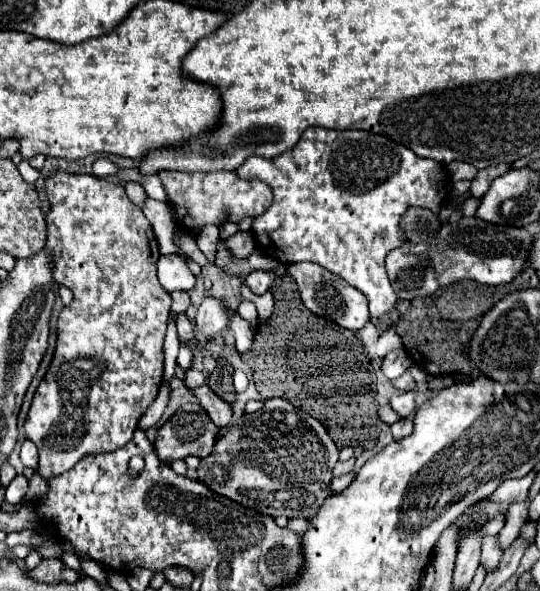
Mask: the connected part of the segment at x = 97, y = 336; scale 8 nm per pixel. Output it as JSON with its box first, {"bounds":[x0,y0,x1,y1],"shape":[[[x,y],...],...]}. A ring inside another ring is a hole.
{"bounds":[25,173,171,479],"shape":[[[55,173],[47,179],[45,183],[45,193],[51,201],[51,209],[47,213],[47,249],[55,255],[55,281],[69,287],[73,291],[73,303],[69,307],[65,307],[59,315],[57,321],[57,347],[55,347],[55,355],[53,361],[49,365],[47,375],[43,377],[43,381],[39,383],[35,397],[31,401],[27,419],[25,419],[25,433],[27,437],[37,445],[39,449],[39,467],[37,471],[41,473],[43,479],[51,479],[59,473],[65,473],[67,469],[71,469],[79,459],[83,459],[85,455],[97,455],[97,453],[111,453],[121,449],[125,443],[131,441],[133,431],[141,419],[141,415],[145,413],[145,409],[153,403],[153,399],[157,397],[157,391],[161,387],[163,381],[163,339],[165,339],[165,329],[167,329],[167,315],[169,315],[169,307],[171,307],[171,295],[161,287],[161,283],[157,281],[157,259],[159,259],[159,245],[155,239],[155,233],[151,229],[151,223],[145,219],[143,211],[133,205],[125,193],[125,187],[115,185],[107,179],[99,179],[95,175],[87,175],[87,173],[77,173],[77,175],[69,175],[69,173]]]}

